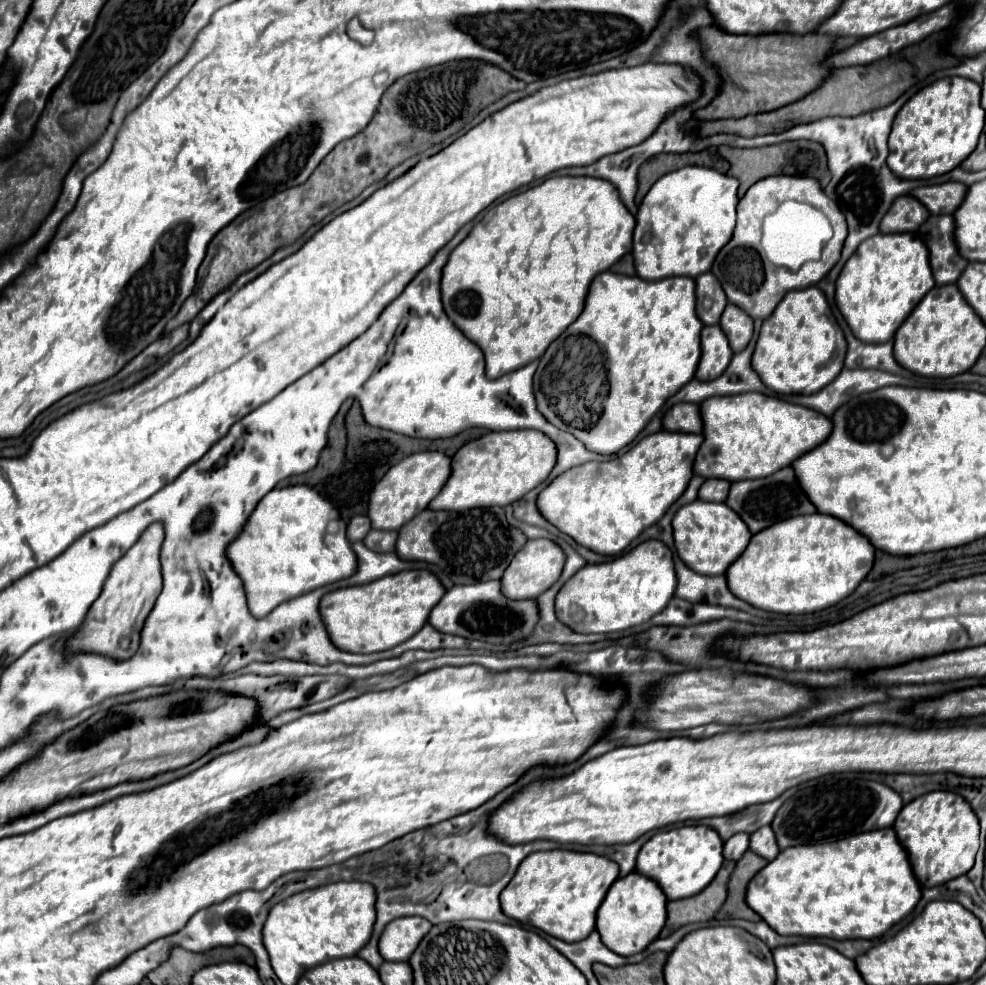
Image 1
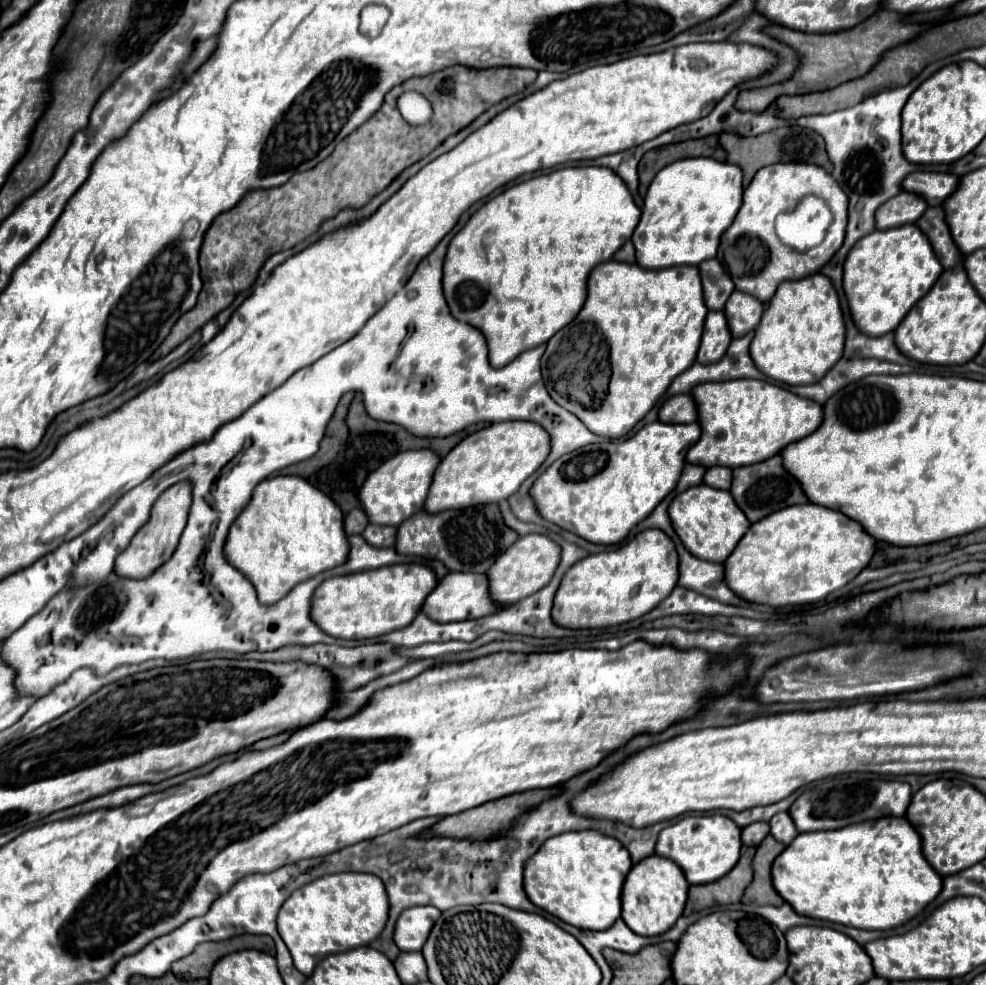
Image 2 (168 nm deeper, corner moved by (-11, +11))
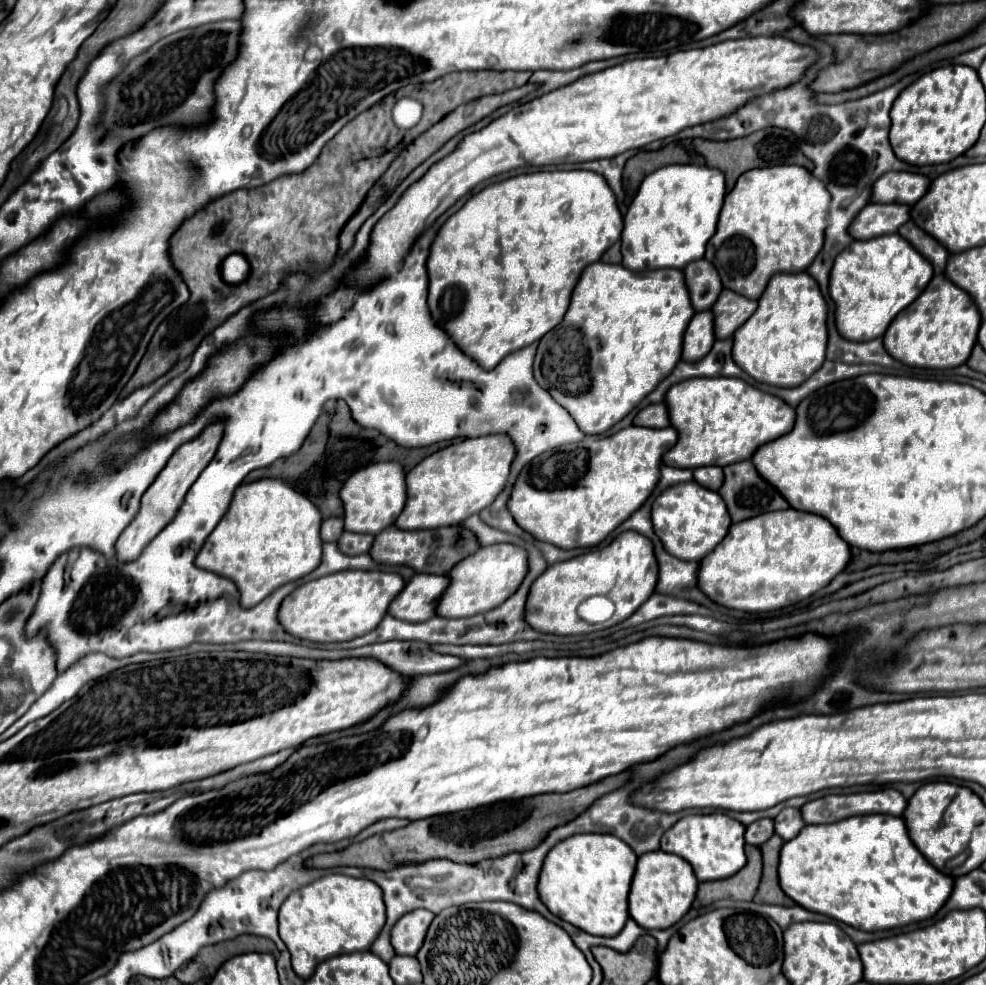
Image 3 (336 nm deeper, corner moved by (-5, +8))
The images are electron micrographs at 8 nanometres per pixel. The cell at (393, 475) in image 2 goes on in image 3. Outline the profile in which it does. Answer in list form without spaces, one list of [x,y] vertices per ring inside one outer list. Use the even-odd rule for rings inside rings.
[[[399,462],[369,464],[353,472],[353,476],[345,480],[339,494],[345,508],[345,530],[357,534],[379,534],[387,526],[395,524],[395,520],[405,508],[405,500],[407,500],[405,468]]]

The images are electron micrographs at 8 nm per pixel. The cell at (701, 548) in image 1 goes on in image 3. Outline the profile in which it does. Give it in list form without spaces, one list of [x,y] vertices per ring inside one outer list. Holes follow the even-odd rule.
[[[683,482],[667,488],[653,502],[651,520],[655,534],[661,538],[665,550],[671,556],[677,556],[681,560],[697,560],[697,562],[701,562],[707,554],[711,554],[731,528],[729,512],[719,492],[701,488],[701,484],[697,482]]]

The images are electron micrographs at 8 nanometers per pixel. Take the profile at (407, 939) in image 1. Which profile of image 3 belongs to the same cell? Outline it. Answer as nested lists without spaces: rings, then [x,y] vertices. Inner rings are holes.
[[[418,909],[401,916],[391,930],[391,944],[397,954],[415,956],[425,940],[427,928],[435,918],[433,912],[427,909]]]

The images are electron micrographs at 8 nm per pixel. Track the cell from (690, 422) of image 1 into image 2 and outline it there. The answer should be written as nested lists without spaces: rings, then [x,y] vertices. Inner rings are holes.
[[[691,395],[669,397],[659,409],[659,421],[663,423],[695,423],[697,409]]]

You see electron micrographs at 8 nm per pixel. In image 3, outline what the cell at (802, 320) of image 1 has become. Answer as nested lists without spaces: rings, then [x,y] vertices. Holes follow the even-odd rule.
[[[777,274],[765,288],[757,312],[733,336],[733,360],[753,380],[781,388],[803,384],[825,362],[827,302],[807,274]]]

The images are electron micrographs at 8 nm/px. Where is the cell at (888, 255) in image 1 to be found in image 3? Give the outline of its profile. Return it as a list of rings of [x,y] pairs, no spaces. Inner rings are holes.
[[[901,234],[855,240],[833,266],[829,294],[837,306],[835,322],[847,340],[873,340],[883,336],[891,320],[907,308],[933,278],[933,266]]]

